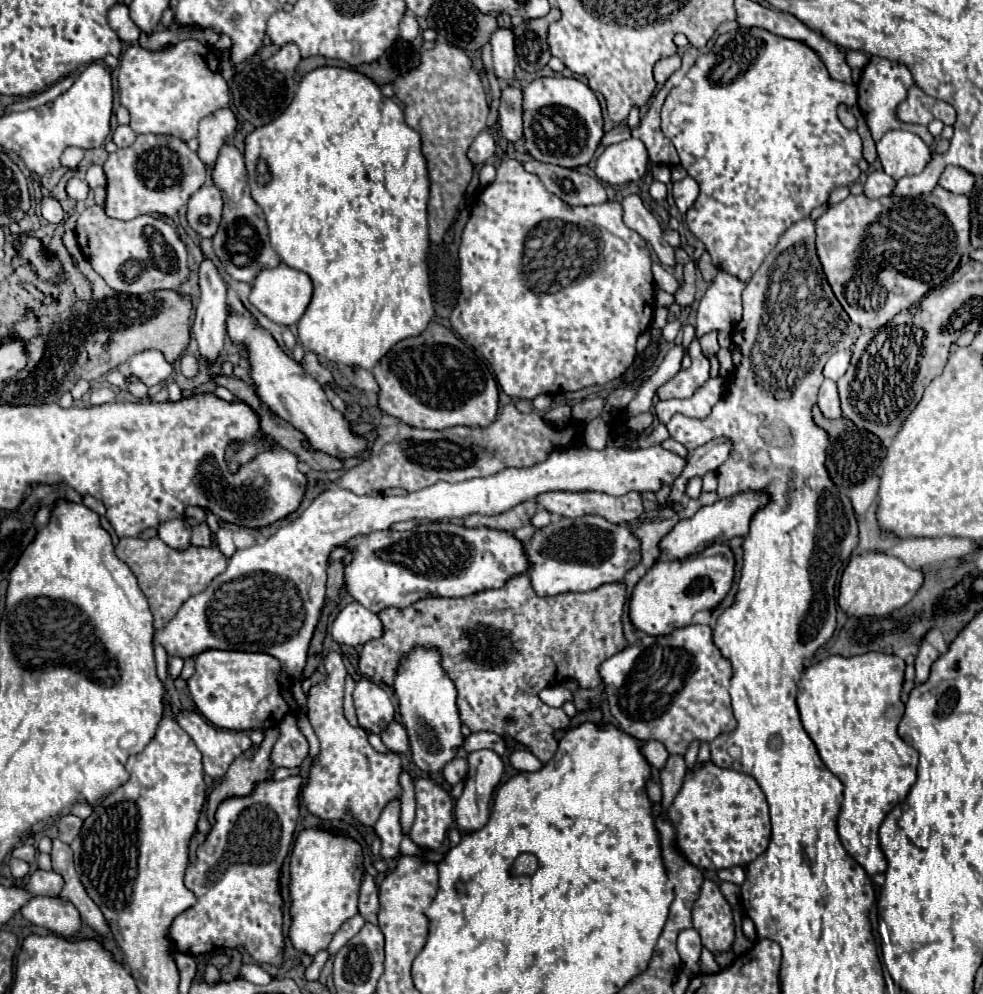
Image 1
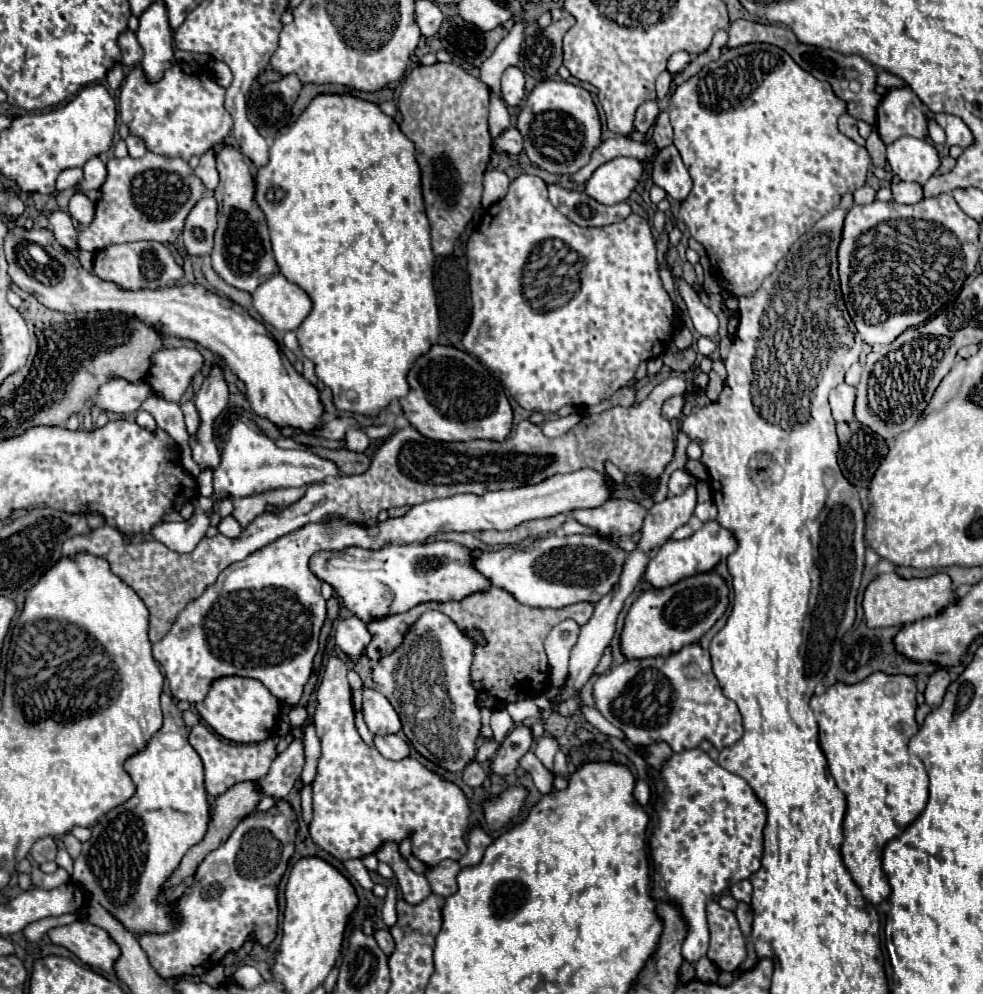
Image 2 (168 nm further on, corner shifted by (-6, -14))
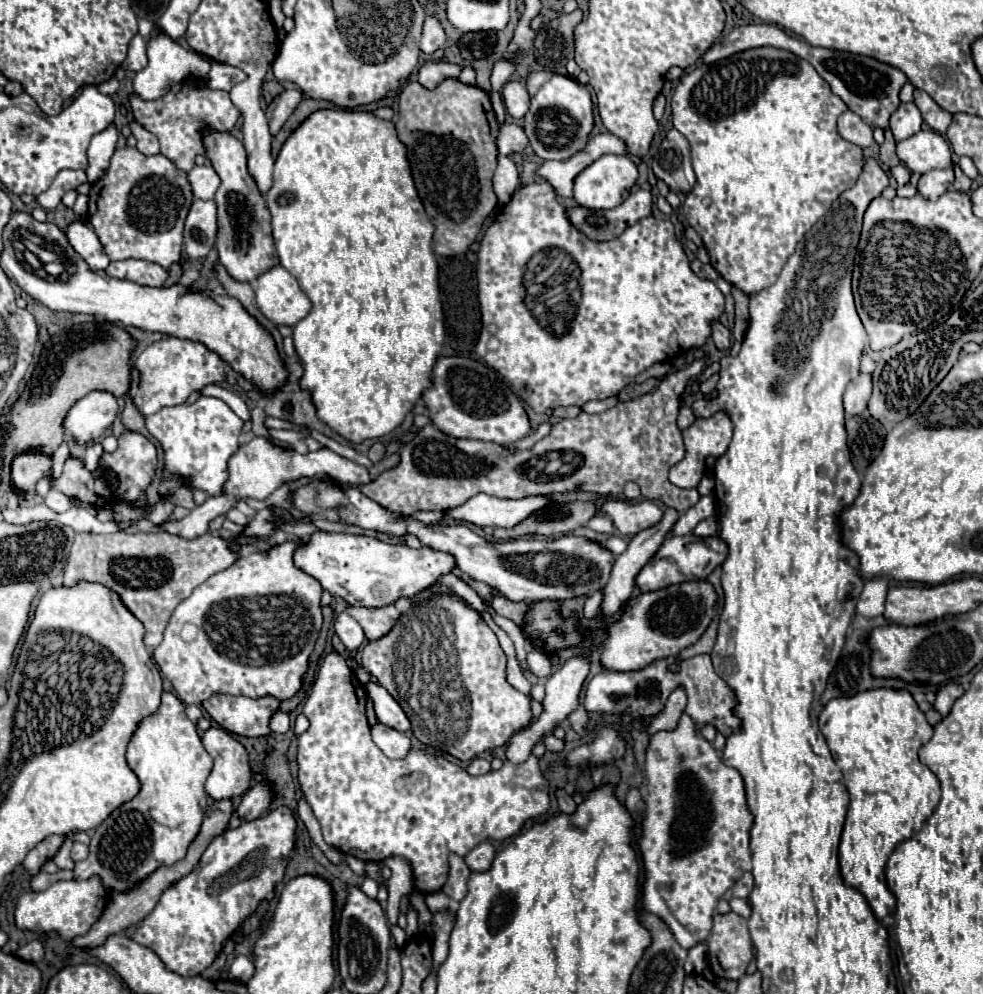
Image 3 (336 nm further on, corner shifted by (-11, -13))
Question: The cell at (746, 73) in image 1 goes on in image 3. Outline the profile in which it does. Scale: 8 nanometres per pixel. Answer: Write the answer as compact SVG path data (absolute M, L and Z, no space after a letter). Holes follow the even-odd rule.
M781 48L745 50L739 54L733 54L725 60L719 60L715 64L703 64L699 68L695 68L693 72L685 74L683 78L679 78L675 92L673 92L673 98L671 98L671 112L673 112L671 116L673 116L673 126L691 142L693 170L697 174L697 184L687 194L687 198L683 202L683 212L685 212L691 228L703 238L703 244L711 256L711 266L727 282L731 282L733 286L737 286L745 294L757 294L777 280L787 258L795 252L797 242L831 208L831 202L837 200L841 192L851 188L855 184L857 176L861 174L863 150L851 142L845 142L837 132L837 116L845 110L847 110L847 104L837 94L831 92L829 84L815 72L815 68L807 60L795 56L787 50L781 50Z

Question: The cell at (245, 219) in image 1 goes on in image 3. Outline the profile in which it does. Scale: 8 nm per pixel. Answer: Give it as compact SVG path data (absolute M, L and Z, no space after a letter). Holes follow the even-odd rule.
M207 126L201 130L201 138L205 146L205 156L211 160L211 166L221 178L221 186L217 190L217 200L215 200L217 224L219 224L215 248L219 244L219 260L235 280L253 282L263 272L279 264L271 238L271 214L249 174L243 142L233 138L229 132L217 132Z

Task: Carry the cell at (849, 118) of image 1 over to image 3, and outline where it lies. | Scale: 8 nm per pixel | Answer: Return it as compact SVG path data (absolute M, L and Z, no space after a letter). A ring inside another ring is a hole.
M851 110L843 112L837 120L837 130L843 140L856 144L861 148L866 148L875 142L873 140L873 130Z

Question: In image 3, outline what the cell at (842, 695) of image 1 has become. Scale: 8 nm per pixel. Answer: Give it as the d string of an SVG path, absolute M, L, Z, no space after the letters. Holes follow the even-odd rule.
M877 688L857 694L853 698L831 700L819 714L819 730L827 740L833 760L841 768L843 781L851 796L851 804L839 844L841 878L845 886L861 892L869 908L873 910L875 918L883 920L887 914L895 912L895 896L891 894L885 882L885 862L891 856L891 850L899 842L905 842L923 828L925 820L933 814L941 798L939 780L933 778L933 772L917 758L919 748L931 740L933 726L929 726L925 714L919 710L917 702L907 690Z

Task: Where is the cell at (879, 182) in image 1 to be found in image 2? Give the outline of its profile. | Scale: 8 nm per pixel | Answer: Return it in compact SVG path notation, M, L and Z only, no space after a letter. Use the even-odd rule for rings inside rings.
M896 183L892 185L892 201L896 203L918 203L922 201L922 187L918 183Z

